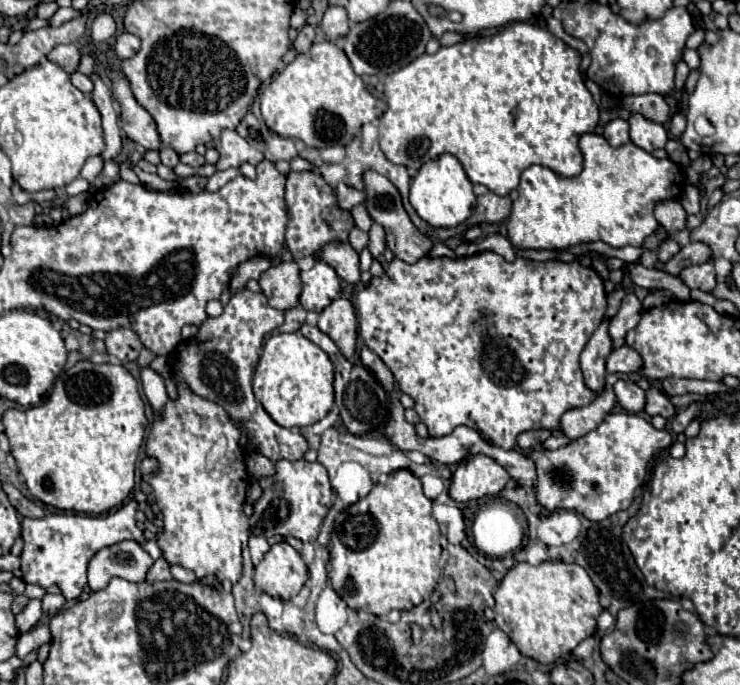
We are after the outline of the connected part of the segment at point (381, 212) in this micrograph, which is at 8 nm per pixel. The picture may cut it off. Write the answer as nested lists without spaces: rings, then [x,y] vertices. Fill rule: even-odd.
[[[366,172],[364,174],[364,184],[366,184],[366,194],[368,194],[364,206],[370,212],[372,220],[378,222],[380,226],[384,226],[384,230],[386,230],[386,244],[394,252],[394,256],[404,260],[404,262],[408,262],[408,264],[414,264],[416,260],[428,256],[428,252],[432,250],[432,240],[428,236],[420,234],[416,230],[416,226],[410,222],[402,202],[398,200],[400,194],[398,194],[396,186],[388,178],[384,178],[384,176],[376,174],[376,172]]]

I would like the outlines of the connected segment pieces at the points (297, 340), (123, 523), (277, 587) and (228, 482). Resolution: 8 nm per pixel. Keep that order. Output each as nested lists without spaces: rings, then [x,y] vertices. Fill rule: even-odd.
[[[300,332],[272,334],[256,364],[252,388],[256,400],[264,406],[270,418],[284,428],[302,428],[322,420],[334,404],[334,366],[328,354],[304,338]]]
[[[130,500],[120,510],[104,516],[86,516],[86,514],[48,514],[46,518],[24,518],[22,520],[22,540],[24,550],[22,560],[22,580],[28,584],[38,584],[42,588],[58,586],[62,596],[72,602],[82,594],[86,586],[86,568],[92,556],[108,546],[116,546],[124,540],[146,542],[146,536],[136,526],[138,502]]]
[[[288,542],[274,544],[256,566],[254,574],[256,588],[278,600],[294,598],[306,580],[308,568],[302,556]]]
[[[178,386],[178,394],[178,400],[170,400],[166,404],[162,418],[154,420],[152,432],[148,434],[146,442],[146,454],[158,458],[160,462],[160,472],[144,476],[144,480],[154,488],[156,504],[164,516],[164,532],[158,536],[158,544],[170,564],[180,564],[192,570],[198,578],[212,574],[218,582],[230,580],[232,584],[236,584],[242,576],[240,548],[242,542],[248,541],[250,536],[248,518],[244,516],[244,512],[240,512],[248,488],[244,454],[238,446],[240,430],[232,424],[232,420],[228,420],[228,414],[218,404],[202,400],[200,396],[192,394],[186,386]],[[220,436],[226,438],[226,454],[218,458],[216,464],[210,464],[210,450]]]

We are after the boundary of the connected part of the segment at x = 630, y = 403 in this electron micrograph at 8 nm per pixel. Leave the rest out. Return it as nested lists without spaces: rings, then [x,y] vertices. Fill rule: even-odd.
[[[622,378],[616,380],[614,392],[616,392],[620,406],[626,412],[642,412],[642,408],[646,406],[646,392],[630,380],[622,380]]]

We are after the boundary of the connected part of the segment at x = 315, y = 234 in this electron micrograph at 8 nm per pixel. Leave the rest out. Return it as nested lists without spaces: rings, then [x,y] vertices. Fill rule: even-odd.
[[[290,172],[286,182],[286,208],[288,208],[288,228],[286,228],[286,248],[294,260],[318,258],[318,252],[332,242],[348,242],[348,234],[354,228],[354,218],[350,210],[338,206],[336,190],[316,172]]]

